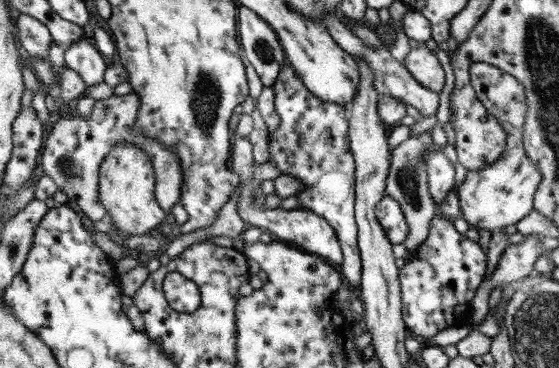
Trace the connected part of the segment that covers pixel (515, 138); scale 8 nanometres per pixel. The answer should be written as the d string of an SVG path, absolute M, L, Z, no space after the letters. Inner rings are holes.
M473 63L471 80L478 100L486 111L503 121L506 133L505 153L496 163L481 170L467 170L465 180L458 187L461 217L475 229L498 231L516 225L535 210L535 195L542 183L542 172L526 155L524 122L528 108L526 86L514 75L489 63Z

